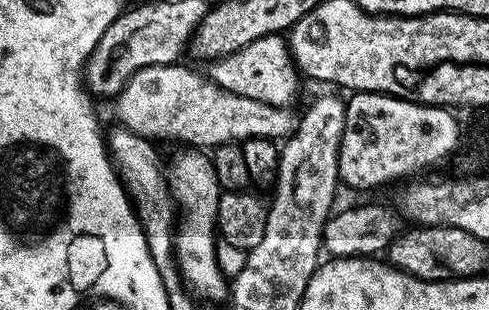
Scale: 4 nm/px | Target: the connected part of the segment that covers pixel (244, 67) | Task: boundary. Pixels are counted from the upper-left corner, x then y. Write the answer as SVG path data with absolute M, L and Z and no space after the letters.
M277 34L253 40L253 44L245 44L245 48L233 52L228 58L220 58L214 63L213 70L213 81L223 90L284 108L292 105L290 102L294 100L301 83L301 75L291 59L288 39Z

